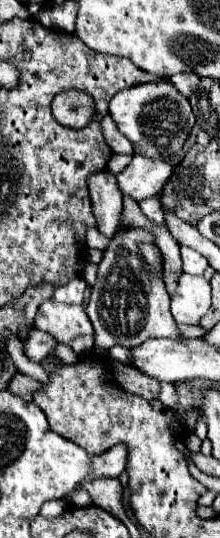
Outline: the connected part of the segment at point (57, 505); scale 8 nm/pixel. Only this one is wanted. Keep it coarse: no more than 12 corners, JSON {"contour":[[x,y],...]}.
{"contour":[[64,500],[43,504],[40,515],[46,518],[60,516],[67,509]]}

